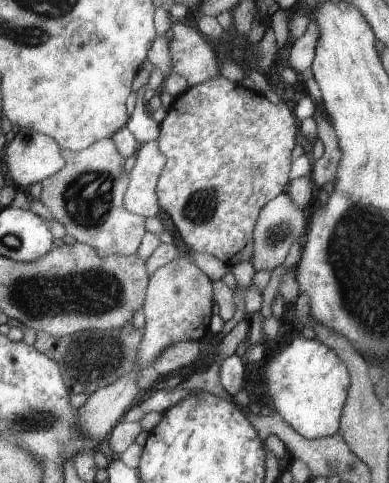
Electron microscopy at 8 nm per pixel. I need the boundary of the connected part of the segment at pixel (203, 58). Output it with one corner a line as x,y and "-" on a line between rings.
172,20
173,40
170,42
171,73
183,76
190,86
221,76
213,48
195,28

